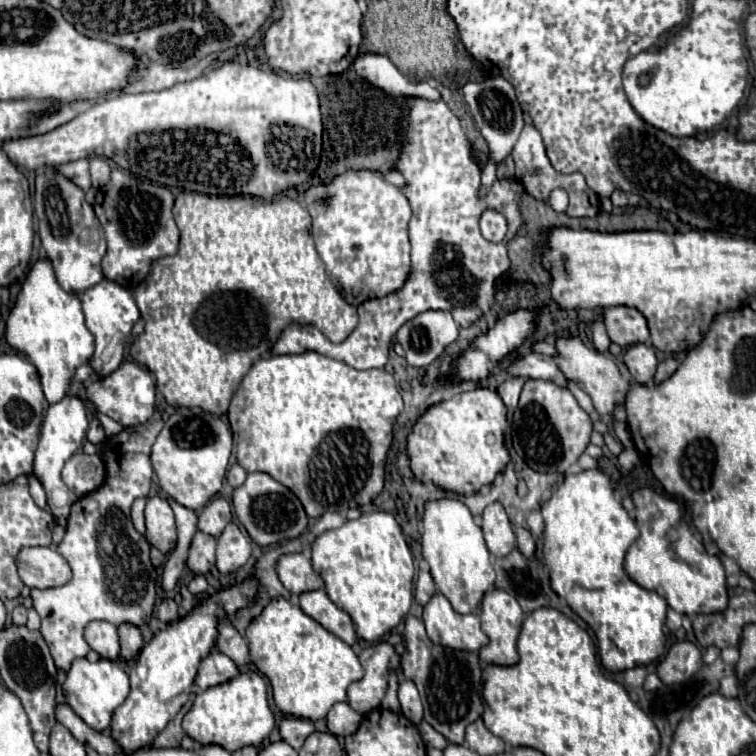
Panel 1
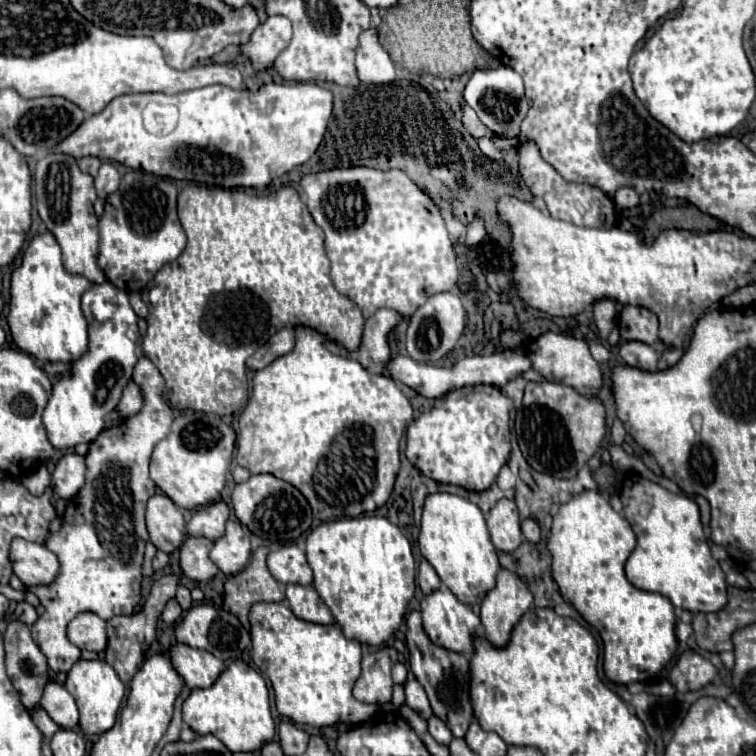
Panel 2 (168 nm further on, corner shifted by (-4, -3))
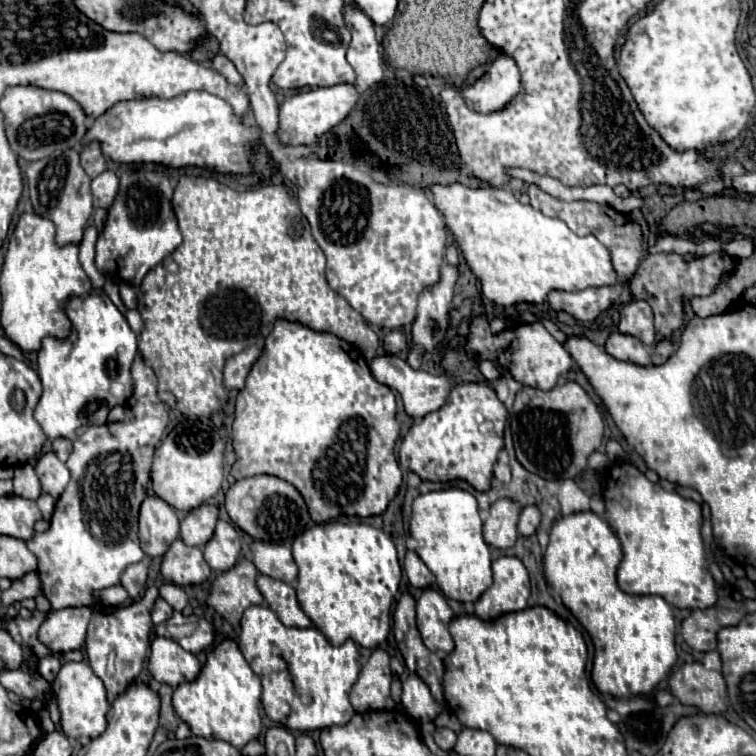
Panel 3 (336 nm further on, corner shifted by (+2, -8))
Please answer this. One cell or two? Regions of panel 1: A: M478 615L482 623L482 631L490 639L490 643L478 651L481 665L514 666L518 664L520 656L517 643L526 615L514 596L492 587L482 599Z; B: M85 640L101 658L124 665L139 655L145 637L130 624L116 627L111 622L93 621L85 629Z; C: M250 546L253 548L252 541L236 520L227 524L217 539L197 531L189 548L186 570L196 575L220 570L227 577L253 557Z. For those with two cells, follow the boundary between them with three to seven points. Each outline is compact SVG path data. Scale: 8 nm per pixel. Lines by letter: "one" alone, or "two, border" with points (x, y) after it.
A: one
B: two, border (118, 627), (117, 632), (120, 636), (119, 661)
C: two, border (217, 539), (215, 554), (214, 569)

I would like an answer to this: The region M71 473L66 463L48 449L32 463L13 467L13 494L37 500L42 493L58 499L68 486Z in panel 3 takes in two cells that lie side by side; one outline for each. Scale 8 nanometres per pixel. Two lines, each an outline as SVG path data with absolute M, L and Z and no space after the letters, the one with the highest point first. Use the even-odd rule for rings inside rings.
M48 449L33 462L33 468L38 475L43 493L58 499L71 479L66 463L61 462L53 450Z
M32 463L13 467L13 494L28 500L37 500L42 493L40 480Z

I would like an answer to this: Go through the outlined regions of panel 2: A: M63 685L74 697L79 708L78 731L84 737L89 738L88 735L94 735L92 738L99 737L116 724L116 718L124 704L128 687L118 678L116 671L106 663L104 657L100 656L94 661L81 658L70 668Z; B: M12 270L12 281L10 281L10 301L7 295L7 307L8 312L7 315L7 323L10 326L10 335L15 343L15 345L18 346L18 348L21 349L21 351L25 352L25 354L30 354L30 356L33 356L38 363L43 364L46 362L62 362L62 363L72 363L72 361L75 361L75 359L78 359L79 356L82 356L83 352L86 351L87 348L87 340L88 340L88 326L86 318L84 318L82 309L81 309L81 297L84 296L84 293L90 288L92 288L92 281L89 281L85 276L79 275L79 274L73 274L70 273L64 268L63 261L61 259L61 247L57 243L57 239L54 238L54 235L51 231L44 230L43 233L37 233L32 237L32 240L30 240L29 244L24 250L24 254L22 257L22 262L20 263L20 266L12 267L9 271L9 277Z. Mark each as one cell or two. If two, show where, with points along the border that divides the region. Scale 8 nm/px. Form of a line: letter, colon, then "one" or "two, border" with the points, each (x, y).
A: one
B: one

